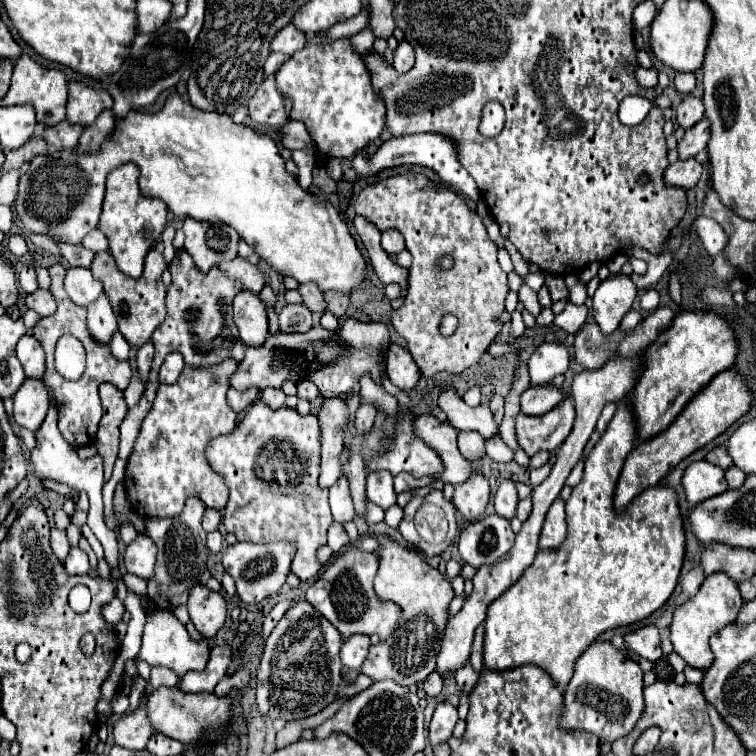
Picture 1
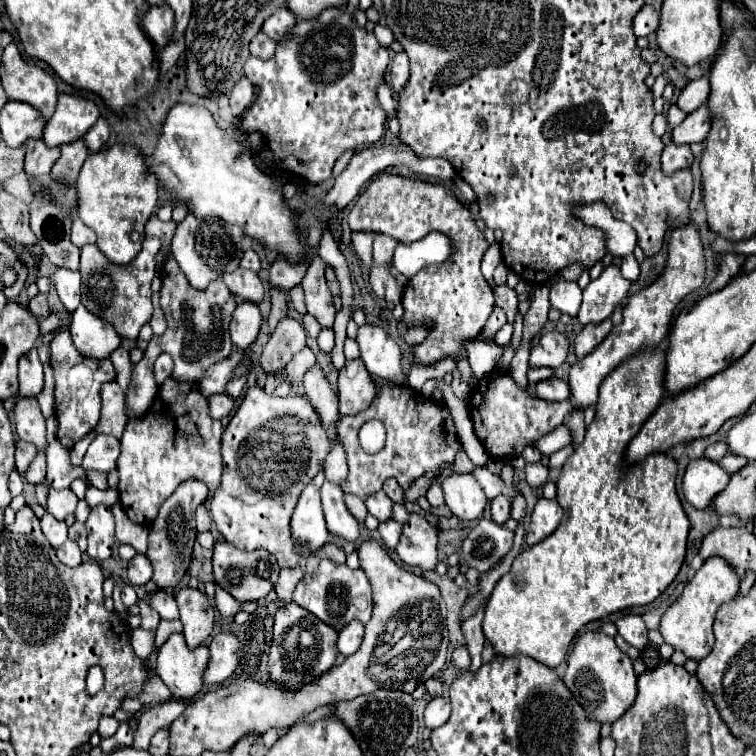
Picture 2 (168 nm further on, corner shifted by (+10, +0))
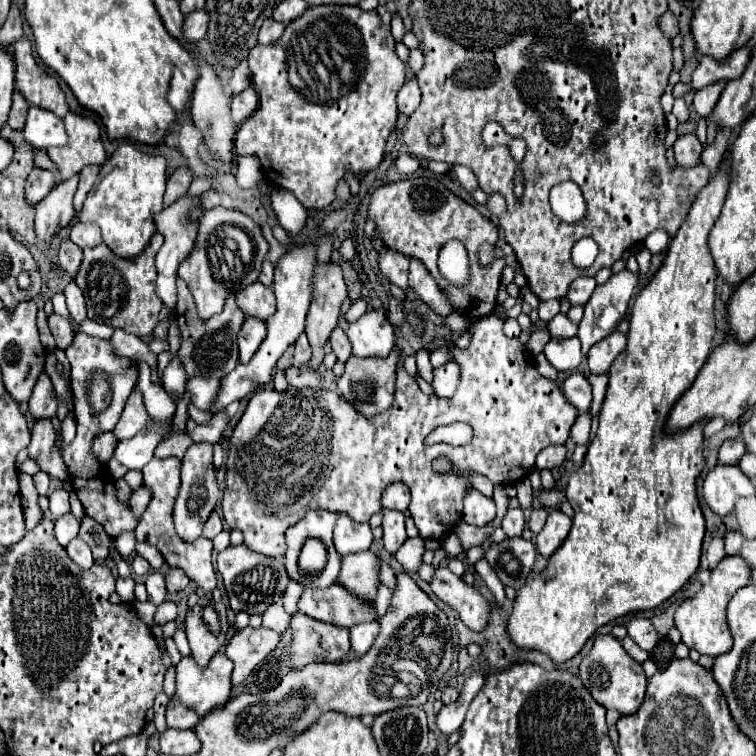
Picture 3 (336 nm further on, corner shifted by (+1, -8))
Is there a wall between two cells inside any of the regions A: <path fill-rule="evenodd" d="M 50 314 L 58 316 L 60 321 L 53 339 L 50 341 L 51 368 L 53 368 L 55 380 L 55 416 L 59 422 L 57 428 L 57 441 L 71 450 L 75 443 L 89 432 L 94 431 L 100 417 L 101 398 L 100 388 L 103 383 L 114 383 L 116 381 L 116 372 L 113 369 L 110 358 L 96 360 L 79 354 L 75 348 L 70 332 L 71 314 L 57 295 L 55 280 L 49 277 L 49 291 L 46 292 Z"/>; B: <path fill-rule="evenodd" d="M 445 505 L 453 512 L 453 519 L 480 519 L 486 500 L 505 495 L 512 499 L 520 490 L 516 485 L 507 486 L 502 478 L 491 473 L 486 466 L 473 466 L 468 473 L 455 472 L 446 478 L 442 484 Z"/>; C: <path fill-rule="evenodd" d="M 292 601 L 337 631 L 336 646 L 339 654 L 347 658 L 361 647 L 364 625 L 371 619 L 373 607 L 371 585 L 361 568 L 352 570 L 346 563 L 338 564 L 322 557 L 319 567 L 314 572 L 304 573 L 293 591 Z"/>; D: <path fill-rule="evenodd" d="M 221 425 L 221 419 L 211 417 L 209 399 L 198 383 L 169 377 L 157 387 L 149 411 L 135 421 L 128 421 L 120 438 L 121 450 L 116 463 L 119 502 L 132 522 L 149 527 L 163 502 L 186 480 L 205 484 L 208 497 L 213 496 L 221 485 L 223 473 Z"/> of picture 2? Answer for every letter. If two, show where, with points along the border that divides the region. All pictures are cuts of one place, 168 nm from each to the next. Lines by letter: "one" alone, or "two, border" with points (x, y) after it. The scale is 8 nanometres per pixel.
A: one
B: two, border (470, 472), (470, 475), (480, 485), (488, 498)
C: two, border (364, 624), (357, 620), (351, 620), (338, 633)
D: one

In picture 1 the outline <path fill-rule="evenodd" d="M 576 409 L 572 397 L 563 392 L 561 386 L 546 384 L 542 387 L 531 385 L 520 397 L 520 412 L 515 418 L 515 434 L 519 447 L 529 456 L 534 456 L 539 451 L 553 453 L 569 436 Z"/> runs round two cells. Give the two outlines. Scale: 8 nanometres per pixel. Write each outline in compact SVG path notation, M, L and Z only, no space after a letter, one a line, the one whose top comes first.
M531 385L520 397L520 411L529 416L541 416L558 406L567 396L558 385Z
M570 396L541 416L529 416L520 411L515 418L517 443L529 456L539 451L553 453L569 436L575 417L576 409Z

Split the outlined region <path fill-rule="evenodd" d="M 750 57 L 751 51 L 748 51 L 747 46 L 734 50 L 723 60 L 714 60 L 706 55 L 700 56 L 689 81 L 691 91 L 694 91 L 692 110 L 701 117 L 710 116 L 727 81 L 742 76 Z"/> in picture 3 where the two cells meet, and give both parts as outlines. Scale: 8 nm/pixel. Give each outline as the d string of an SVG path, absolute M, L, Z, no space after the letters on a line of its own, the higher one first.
M747 46L731 52L730 56L723 60L714 60L711 56L700 56L699 63L693 73L689 86L691 91L709 86L720 80L734 80L742 76L746 71L746 65L750 61L751 51Z
M720 80L704 88L699 88L698 91L694 92L692 110L696 111L701 117L710 116L726 84L727 80Z

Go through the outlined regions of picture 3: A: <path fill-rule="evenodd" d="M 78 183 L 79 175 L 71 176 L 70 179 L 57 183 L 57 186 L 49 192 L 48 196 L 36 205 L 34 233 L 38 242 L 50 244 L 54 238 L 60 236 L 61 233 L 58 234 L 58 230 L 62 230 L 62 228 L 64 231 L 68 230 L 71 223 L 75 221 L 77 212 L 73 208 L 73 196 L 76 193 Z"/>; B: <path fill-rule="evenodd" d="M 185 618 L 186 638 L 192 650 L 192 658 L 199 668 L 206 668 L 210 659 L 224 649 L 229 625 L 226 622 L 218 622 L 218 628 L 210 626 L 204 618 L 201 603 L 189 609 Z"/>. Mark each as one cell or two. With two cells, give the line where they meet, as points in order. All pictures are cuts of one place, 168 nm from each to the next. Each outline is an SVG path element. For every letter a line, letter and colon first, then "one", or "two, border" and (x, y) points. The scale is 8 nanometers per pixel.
A: one
B: one

